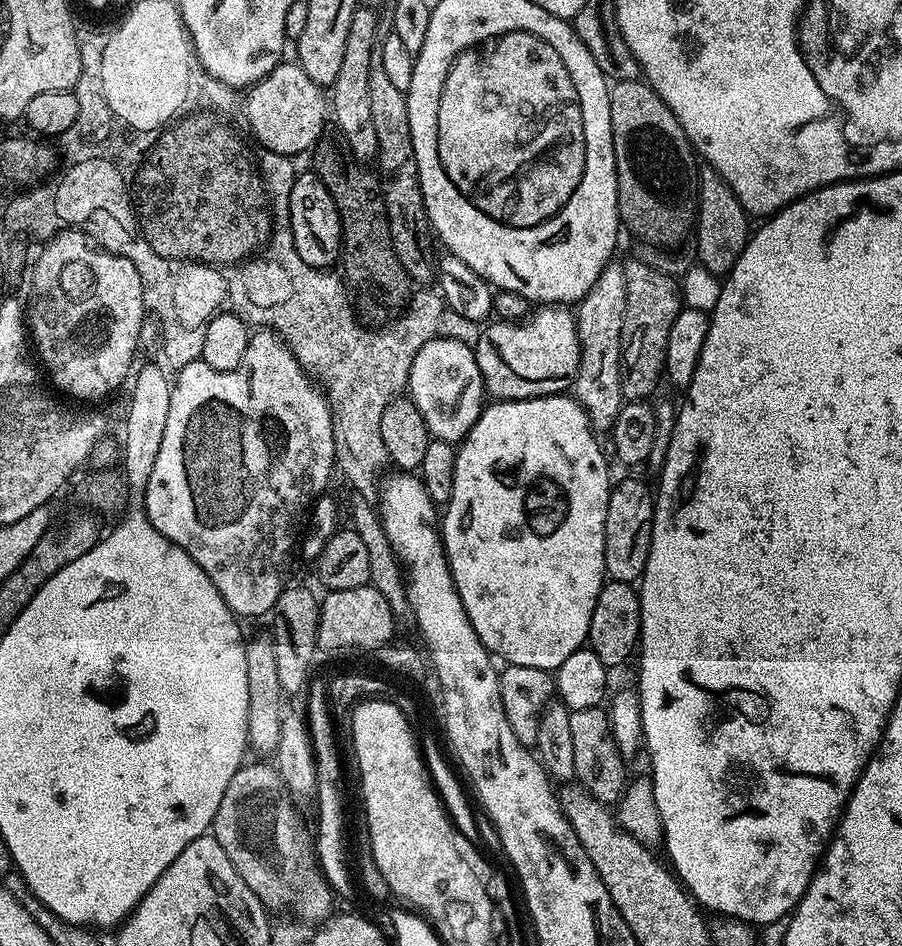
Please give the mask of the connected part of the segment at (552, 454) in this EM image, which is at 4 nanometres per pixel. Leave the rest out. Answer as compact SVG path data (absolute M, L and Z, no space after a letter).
M561 394L489 403L456 448L454 490L442 512L444 557L448 560L449 570L452 571L458 598L462 598L462 606L478 638L493 657L501 656L508 664L534 666L538 670L552 672L560 668L562 662L570 658L570 654L585 647L590 630L590 618L594 618L594 606L598 602L598 594L606 583L604 571L606 506L614 487L613 481L608 481L608 460L604 457L604 452L596 439L598 439L597 433L588 420L586 410L577 402L575 395Z

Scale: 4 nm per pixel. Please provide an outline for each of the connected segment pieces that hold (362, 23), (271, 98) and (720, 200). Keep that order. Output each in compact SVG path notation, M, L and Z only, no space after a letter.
M358 6L354 18L350 18L350 30L346 33L346 50L338 78L330 85L330 112L336 115L335 127L343 133L349 150L356 160L368 162L376 155L378 134L374 134L374 118L370 114L370 89L367 74L370 67L370 50L378 25L377 9Z
M281 62L270 74L266 74L247 89L244 104L244 116L248 119L248 128L253 132L255 143L263 148L269 148L271 152L277 152L280 156L296 158L299 152L315 149L318 139L326 132L324 126L324 112L326 116L326 92L321 85L310 82L306 70L302 70L295 62Z
M701 167L698 172L696 222L694 225L696 252L700 255L698 264L719 278L731 272L734 262L748 244L750 235L748 220L750 220L749 213L744 211L739 198L733 194L724 179L712 168Z

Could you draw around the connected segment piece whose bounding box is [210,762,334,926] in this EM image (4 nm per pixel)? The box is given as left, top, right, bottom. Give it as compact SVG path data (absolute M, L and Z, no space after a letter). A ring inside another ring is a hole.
M268 762L245 763L230 778L222 806L210 829L218 846L226 850L226 858L234 862L234 870L242 874L242 882L254 890L264 907L292 908L291 915L316 926L333 915L334 893L317 867L310 840L300 833L296 812L292 809L293 797L289 796L280 773Z

